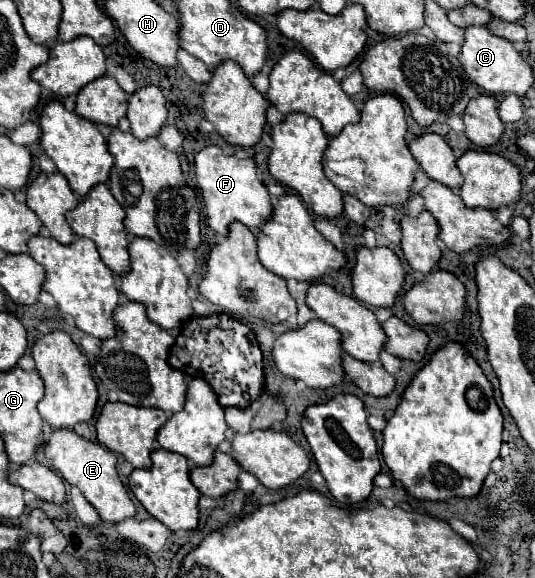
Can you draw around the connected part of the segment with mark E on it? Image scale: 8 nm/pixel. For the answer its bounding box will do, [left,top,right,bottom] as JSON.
[43,430,135,524]

